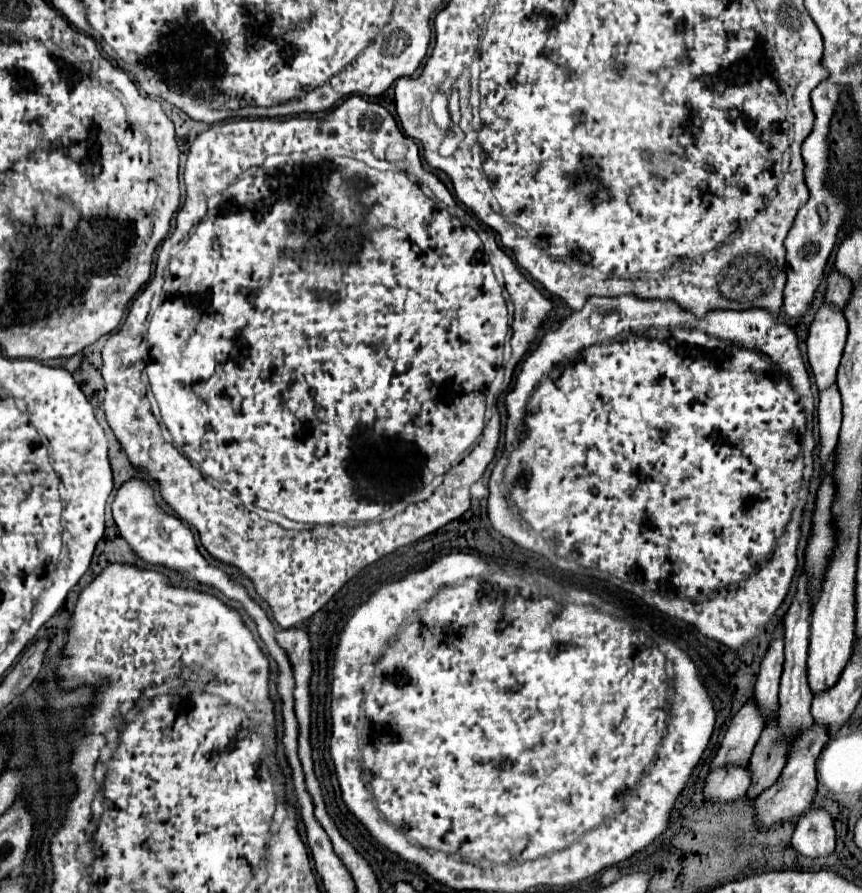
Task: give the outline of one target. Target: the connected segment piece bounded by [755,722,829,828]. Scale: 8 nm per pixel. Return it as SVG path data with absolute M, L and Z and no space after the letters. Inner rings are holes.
M811 724L809 728L801 730L801 734L797 736L797 740L793 742L793 750L789 750L789 762L785 764L781 776L777 778L777 782L773 786L769 786L767 790L761 792L761 796L757 798L757 816L761 826L771 826L775 822L781 822L785 818L793 818L799 816L801 812L805 812L813 798L815 798L815 790L817 790L817 776L815 776L815 762L825 746L825 742L829 740L829 732L827 728L819 726L819 724Z

